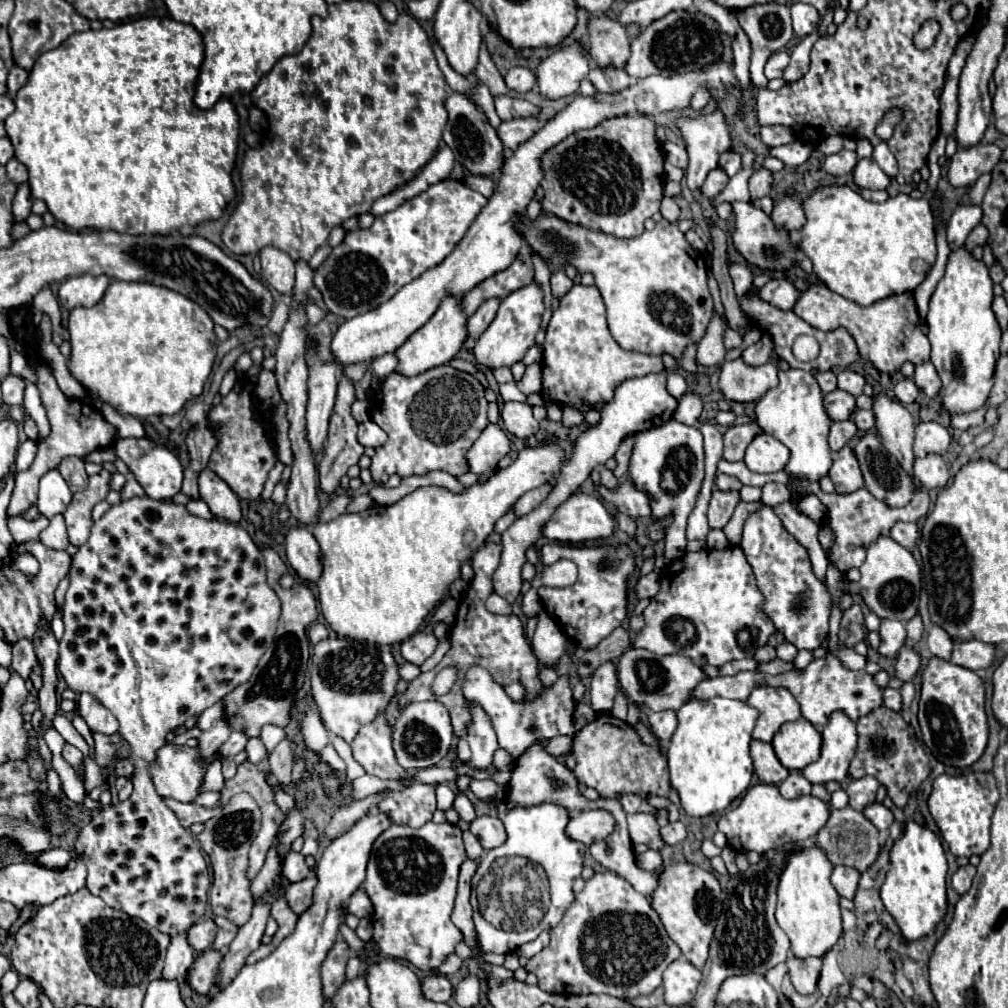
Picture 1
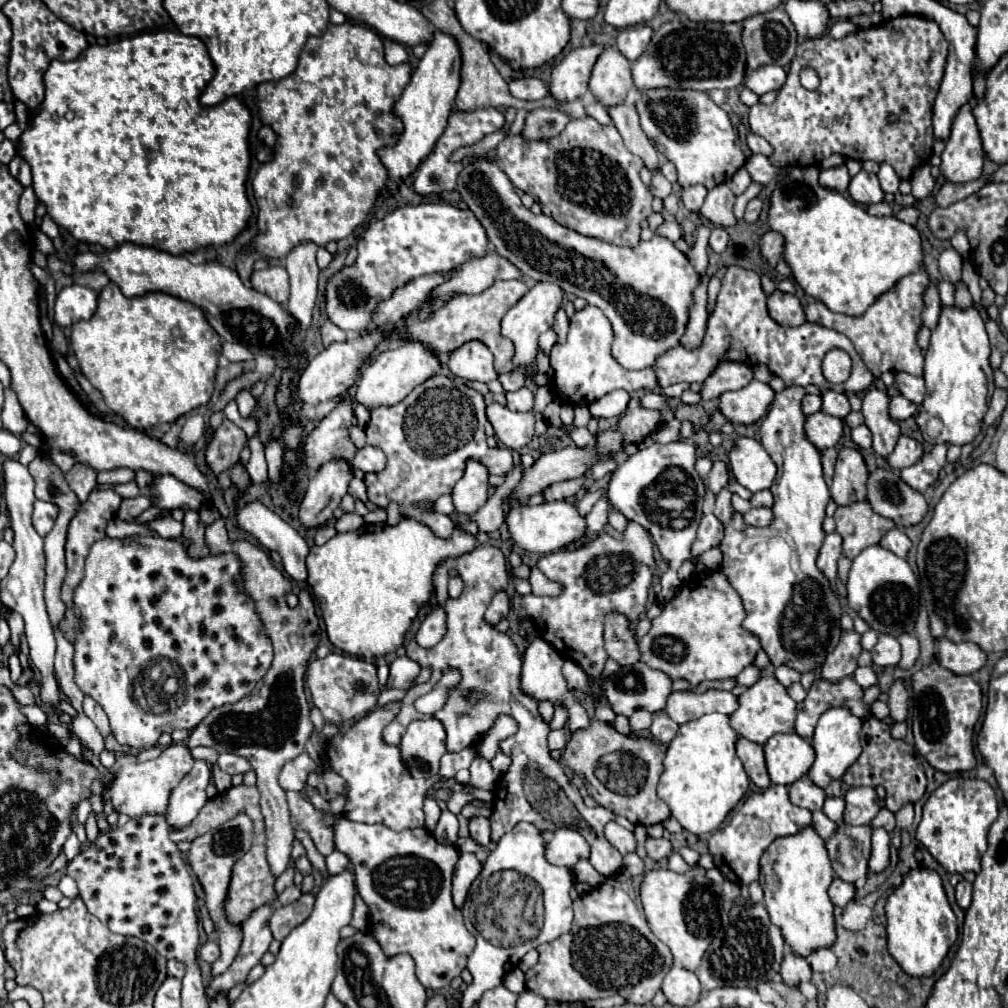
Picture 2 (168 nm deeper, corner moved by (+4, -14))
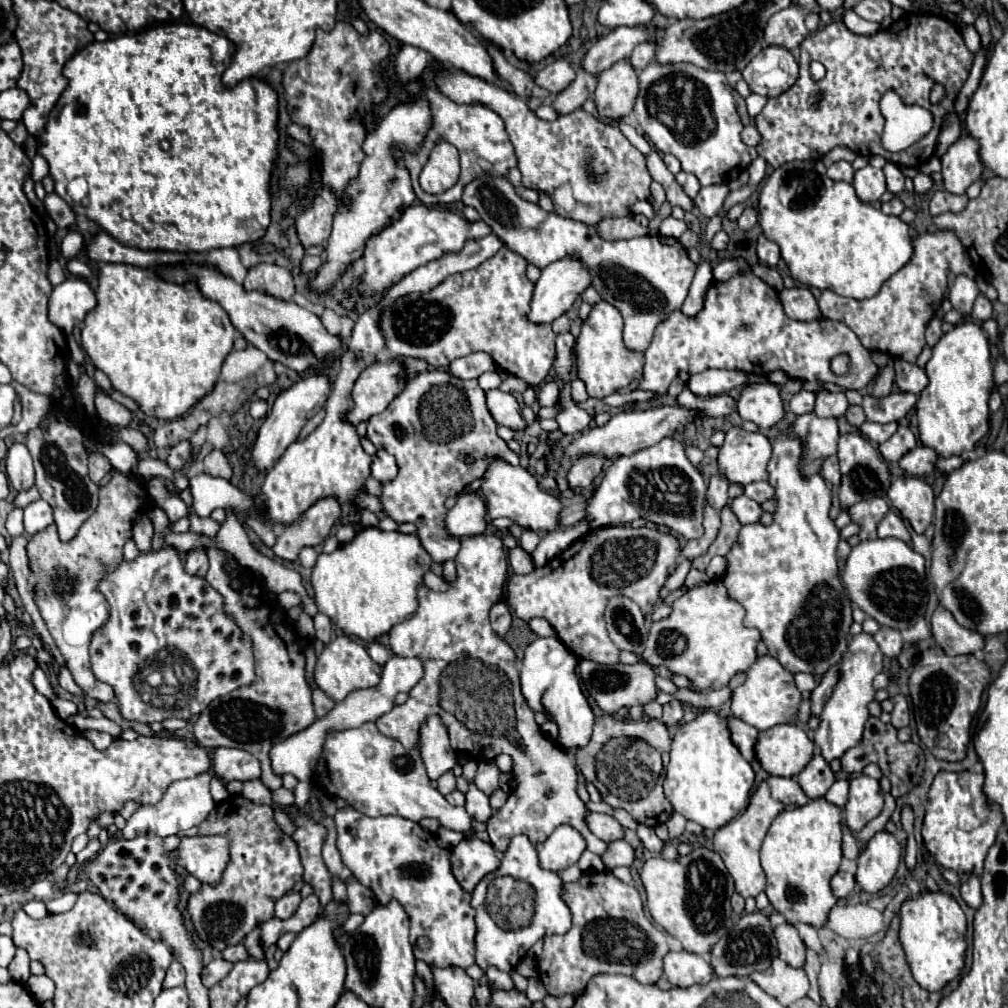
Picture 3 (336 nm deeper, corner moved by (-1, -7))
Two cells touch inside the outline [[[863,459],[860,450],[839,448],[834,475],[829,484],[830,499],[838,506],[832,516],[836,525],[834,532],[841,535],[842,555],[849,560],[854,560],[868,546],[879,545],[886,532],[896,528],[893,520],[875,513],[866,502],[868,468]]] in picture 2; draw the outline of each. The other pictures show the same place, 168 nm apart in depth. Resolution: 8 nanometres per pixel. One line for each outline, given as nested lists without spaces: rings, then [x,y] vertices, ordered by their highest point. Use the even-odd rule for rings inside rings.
[[[839,448],[832,482],[829,484],[830,499],[838,507],[866,501],[868,468],[860,450]]]
[[[854,502],[835,509],[834,532],[841,535],[842,555],[854,560],[868,546],[879,545],[886,532],[896,528],[895,522],[875,513],[868,502]]]

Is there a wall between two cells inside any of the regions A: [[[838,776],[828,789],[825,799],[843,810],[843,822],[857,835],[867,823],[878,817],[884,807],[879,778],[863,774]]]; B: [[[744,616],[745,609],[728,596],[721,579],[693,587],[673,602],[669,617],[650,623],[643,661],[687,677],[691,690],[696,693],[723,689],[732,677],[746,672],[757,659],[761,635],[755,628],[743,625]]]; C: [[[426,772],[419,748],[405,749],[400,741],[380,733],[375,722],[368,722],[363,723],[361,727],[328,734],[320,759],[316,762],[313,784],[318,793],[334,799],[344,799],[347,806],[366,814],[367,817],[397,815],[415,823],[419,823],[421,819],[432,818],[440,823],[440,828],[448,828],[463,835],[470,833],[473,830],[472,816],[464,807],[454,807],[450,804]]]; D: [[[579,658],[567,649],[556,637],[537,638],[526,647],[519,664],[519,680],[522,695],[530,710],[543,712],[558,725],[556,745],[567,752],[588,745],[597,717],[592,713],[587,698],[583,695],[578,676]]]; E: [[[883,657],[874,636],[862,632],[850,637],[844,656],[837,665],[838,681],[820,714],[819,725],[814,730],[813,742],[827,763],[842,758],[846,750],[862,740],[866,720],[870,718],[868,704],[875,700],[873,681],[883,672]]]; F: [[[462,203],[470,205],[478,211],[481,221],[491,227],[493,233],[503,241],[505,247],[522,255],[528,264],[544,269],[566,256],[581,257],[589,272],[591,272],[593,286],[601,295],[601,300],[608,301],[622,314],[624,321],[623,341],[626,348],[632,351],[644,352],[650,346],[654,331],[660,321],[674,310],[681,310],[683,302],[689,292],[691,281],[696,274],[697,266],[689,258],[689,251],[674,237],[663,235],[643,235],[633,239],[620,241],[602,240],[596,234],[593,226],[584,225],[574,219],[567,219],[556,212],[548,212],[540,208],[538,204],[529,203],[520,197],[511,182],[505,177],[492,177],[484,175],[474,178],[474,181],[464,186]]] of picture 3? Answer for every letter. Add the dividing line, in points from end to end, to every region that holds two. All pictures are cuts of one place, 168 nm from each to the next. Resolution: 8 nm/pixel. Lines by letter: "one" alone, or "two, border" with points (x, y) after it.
A: two, border (850, 777), (848, 780), (847, 798), (842, 809)
B: one
C: one
D: one
E: one
F: one

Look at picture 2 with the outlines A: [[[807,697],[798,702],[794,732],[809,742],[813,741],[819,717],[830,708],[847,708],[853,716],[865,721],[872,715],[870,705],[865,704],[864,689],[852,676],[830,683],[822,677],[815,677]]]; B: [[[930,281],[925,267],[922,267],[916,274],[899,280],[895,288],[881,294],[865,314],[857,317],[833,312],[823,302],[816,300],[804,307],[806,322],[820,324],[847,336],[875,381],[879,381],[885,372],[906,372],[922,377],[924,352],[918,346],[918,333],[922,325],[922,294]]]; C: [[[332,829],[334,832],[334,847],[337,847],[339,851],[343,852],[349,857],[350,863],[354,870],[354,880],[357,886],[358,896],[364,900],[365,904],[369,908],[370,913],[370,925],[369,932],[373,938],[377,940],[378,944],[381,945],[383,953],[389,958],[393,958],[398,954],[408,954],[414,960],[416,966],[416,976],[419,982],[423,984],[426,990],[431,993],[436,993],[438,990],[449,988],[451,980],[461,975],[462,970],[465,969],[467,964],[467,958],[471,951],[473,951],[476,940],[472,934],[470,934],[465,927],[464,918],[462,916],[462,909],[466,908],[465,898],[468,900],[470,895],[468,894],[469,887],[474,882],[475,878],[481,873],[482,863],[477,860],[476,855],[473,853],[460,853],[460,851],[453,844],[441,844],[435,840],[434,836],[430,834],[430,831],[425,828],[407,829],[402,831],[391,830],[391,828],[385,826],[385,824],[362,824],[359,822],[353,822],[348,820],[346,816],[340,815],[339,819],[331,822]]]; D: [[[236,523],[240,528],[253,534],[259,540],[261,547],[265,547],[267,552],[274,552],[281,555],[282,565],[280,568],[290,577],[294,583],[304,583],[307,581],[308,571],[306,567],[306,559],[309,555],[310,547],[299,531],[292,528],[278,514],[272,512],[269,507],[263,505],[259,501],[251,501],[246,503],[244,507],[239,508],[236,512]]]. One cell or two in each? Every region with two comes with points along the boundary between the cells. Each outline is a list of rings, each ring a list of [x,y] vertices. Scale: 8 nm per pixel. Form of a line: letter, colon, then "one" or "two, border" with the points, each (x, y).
A: one
B: one
C: two, border (460, 853), (451, 877), (451, 901), (461, 909)
D: one

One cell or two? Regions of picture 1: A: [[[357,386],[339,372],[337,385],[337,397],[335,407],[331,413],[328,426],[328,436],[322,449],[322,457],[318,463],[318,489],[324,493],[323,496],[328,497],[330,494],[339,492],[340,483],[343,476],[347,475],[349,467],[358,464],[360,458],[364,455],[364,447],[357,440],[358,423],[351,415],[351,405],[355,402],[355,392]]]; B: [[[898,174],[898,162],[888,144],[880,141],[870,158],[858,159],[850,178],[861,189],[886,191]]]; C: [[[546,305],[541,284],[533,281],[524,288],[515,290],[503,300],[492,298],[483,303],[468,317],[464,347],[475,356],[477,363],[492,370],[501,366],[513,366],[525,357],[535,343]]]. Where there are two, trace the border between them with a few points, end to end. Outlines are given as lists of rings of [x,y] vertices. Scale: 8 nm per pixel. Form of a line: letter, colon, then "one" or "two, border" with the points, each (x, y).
A: one
B: two, border (872, 157), (882, 169), (892, 180)
C: two, border (500, 300), (490, 324), (476, 340), (473, 352)

